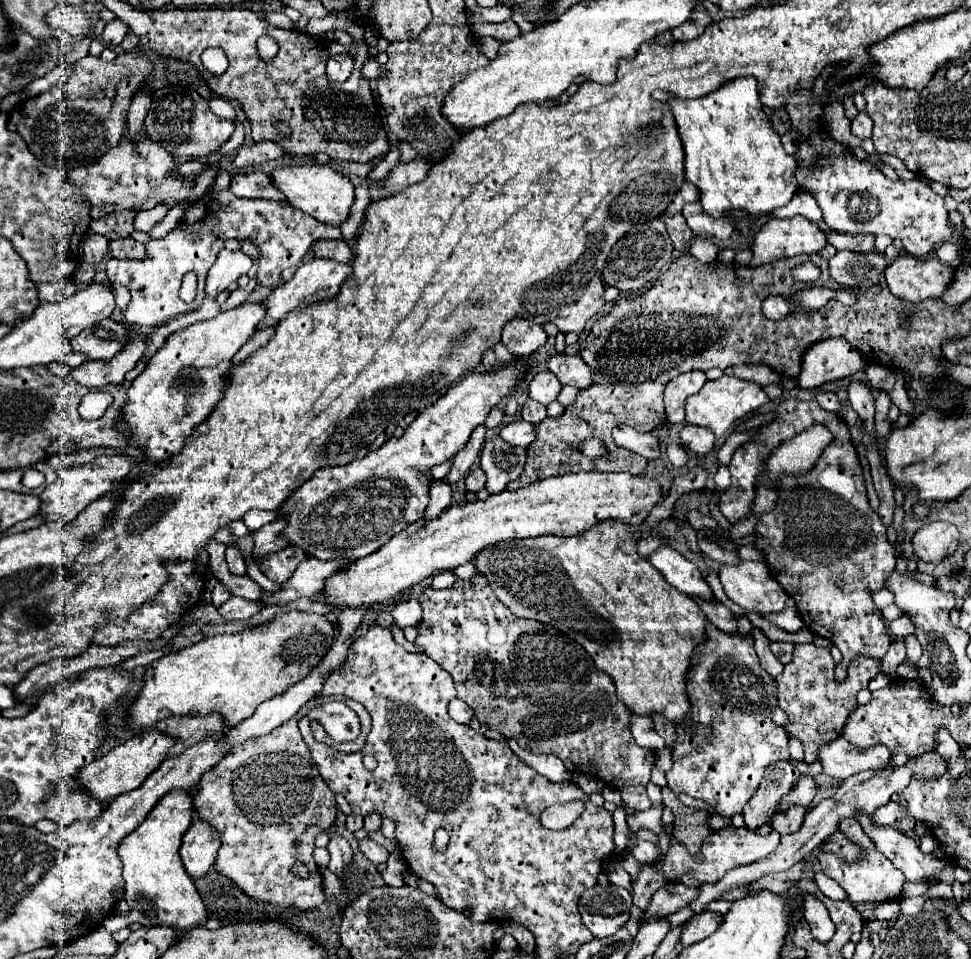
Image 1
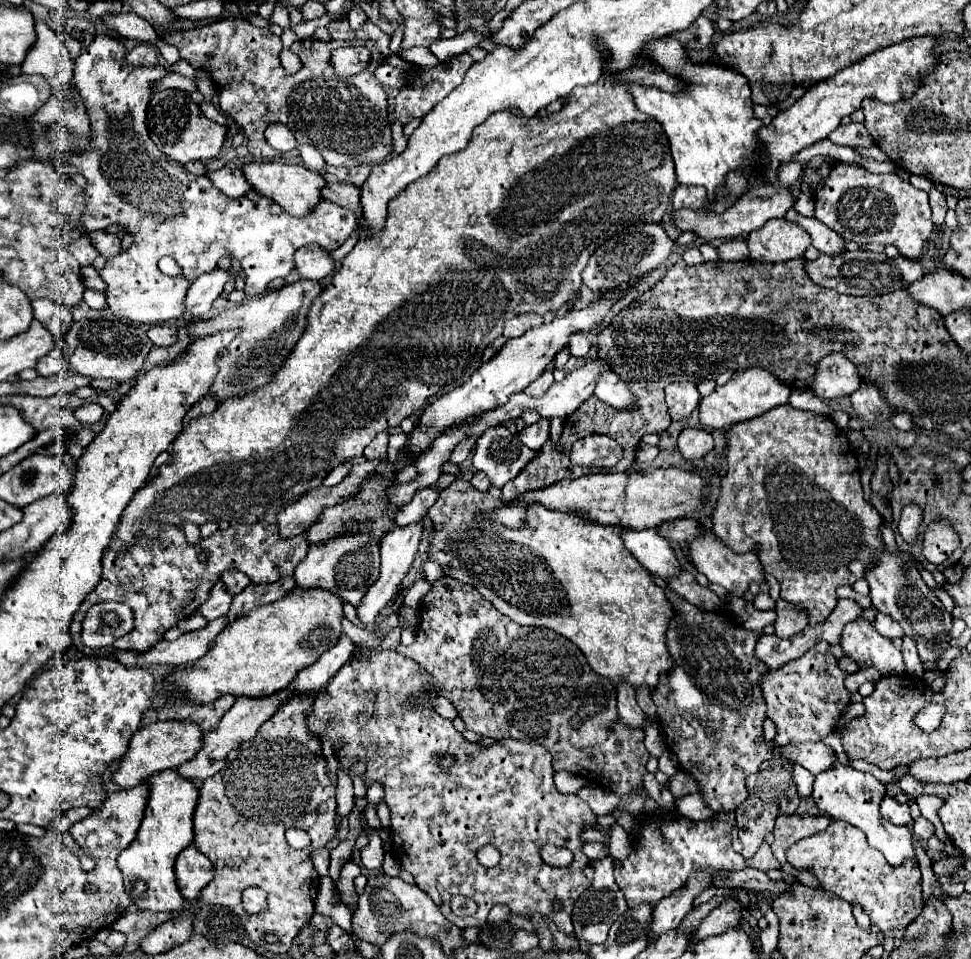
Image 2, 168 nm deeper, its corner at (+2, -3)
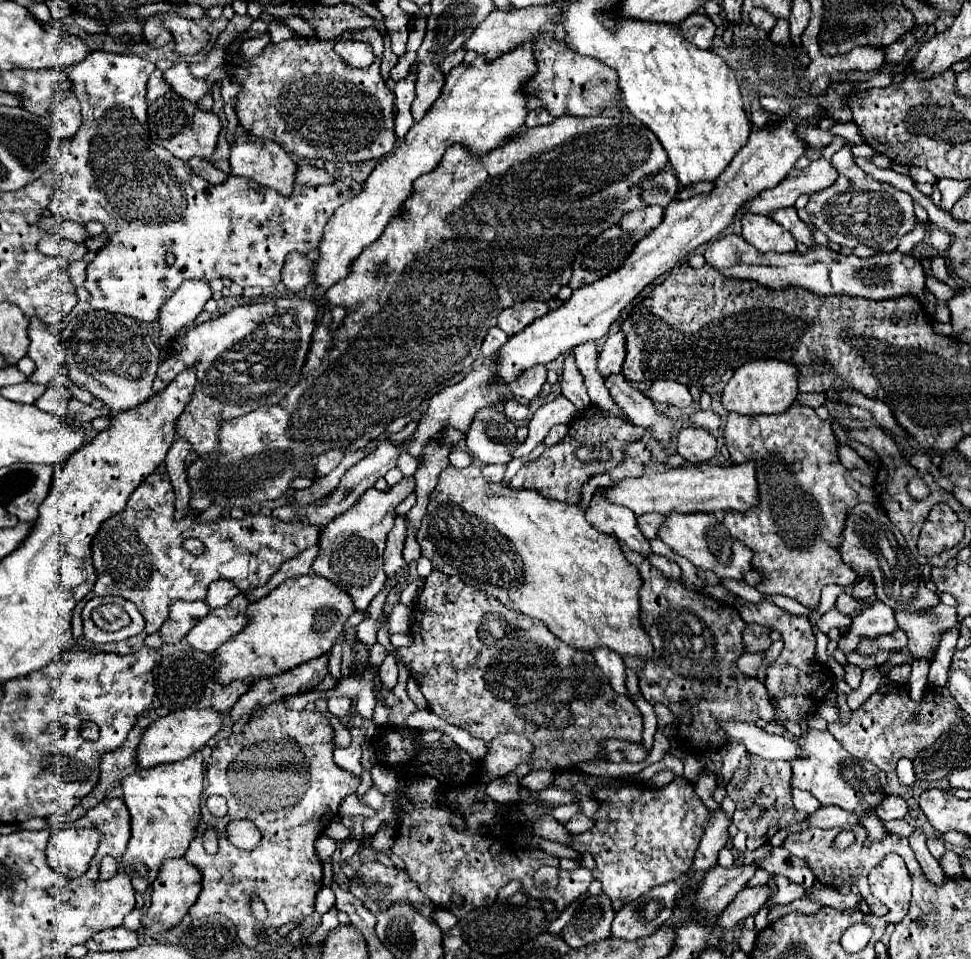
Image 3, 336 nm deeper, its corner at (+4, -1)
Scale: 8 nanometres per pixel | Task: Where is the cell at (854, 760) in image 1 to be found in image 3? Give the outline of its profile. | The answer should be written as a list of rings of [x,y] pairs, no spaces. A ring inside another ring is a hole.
[[[725,722],[723,724],[727,740],[729,742],[741,742],[745,744],[749,754],[757,754],[761,758],[771,758],[771,760],[797,760],[799,756],[807,756],[797,742],[785,738],[785,736],[775,736],[767,734],[765,730],[757,728],[755,724],[745,724],[745,722]]]

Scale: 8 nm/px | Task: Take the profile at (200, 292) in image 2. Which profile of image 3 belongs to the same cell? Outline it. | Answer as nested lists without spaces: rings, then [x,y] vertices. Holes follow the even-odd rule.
[[[185,280],[181,288],[167,300],[159,314],[160,344],[169,347],[171,340],[183,326],[193,324],[193,320],[203,312],[205,302],[213,296],[211,288],[203,280]]]

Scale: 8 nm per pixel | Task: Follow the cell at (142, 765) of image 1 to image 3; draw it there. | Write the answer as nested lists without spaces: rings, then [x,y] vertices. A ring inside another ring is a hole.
[[[183,708],[159,718],[141,736],[141,742],[137,746],[137,768],[143,770],[151,766],[159,766],[163,762],[179,762],[191,756],[193,752],[199,752],[221,730],[223,720],[225,716],[211,708],[203,708],[203,710]]]

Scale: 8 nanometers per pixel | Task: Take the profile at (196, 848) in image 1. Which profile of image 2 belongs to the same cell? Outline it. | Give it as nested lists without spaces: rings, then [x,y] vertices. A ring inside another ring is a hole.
[[[191,844],[177,856],[175,876],[181,896],[185,900],[195,900],[199,898],[199,892],[205,888],[205,884],[209,884],[213,878],[213,864]]]

